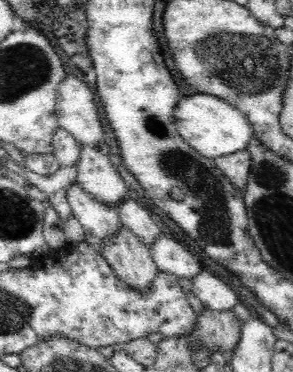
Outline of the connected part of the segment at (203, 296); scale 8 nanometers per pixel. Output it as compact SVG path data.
M204 268L191 281L191 290L205 305L205 308L222 311L233 310L239 302L238 295L230 290L230 287L221 278L214 276Z

